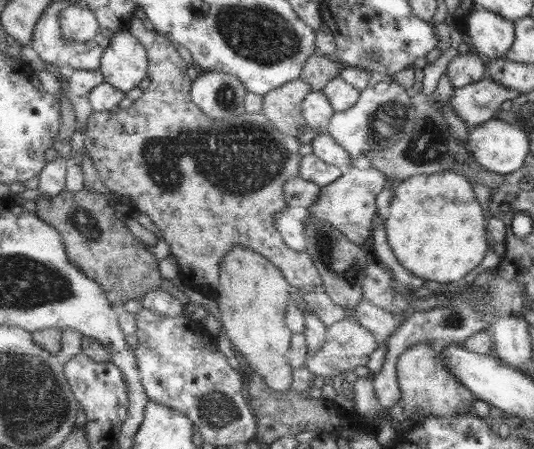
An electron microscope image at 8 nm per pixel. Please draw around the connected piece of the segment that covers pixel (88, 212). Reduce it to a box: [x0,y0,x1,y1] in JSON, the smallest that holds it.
[35,187,163,309]

